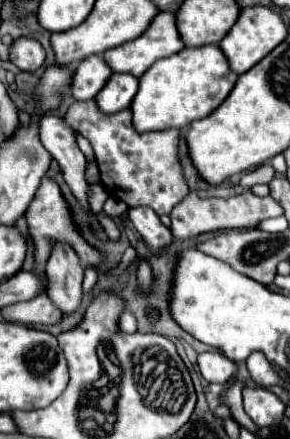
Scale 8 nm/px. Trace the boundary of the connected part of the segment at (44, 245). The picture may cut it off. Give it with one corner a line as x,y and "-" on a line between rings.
43,178
41,186
39,186
39,190
37,190
33,202
31,202
31,206
27,208
27,216
25,216
25,218
27,218
29,232
31,232
31,236
33,236
33,240
35,240
35,262
37,262
37,264
35,264
35,272
37,272
37,274
45,274
45,264
47,264
47,258
49,258
53,240
71,242
71,246
75,246
75,252
79,254
83,266
95,268
95,266
99,266
99,264
103,262
101,254
99,254
95,248
91,248
91,246
83,240
83,236
75,230
75,224
71,222
71,212
69,212
69,208
67,208
67,202
63,200
61,190
59,190
59,186
55,184
55,180

